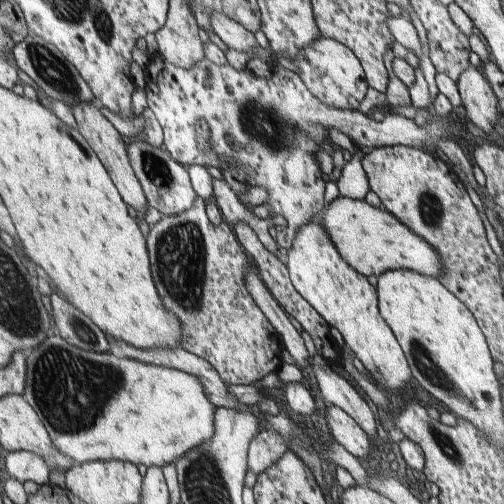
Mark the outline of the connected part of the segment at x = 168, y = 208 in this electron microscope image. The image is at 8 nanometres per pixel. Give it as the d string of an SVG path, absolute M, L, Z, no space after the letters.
M146 141L132 142L127 146L127 152L150 207L162 213L163 217L168 217L181 214L195 206L199 196L192 188L187 166L174 161L164 148L154 147Z

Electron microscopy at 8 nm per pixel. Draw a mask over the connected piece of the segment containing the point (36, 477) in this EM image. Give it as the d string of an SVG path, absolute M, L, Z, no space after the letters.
M18 452L18 454L8 454L5 460L8 474L24 483L32 480L36 484L48 484L49 474L52 471L42 458L32 458L30 452Z

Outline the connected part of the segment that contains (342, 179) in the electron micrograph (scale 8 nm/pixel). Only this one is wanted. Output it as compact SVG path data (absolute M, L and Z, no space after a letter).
M356 146L352 160L343 166L338 178L338 188L340 188L342 197L350 199L364 198L370 191L369 181L362 165L364 158L365 155Z

